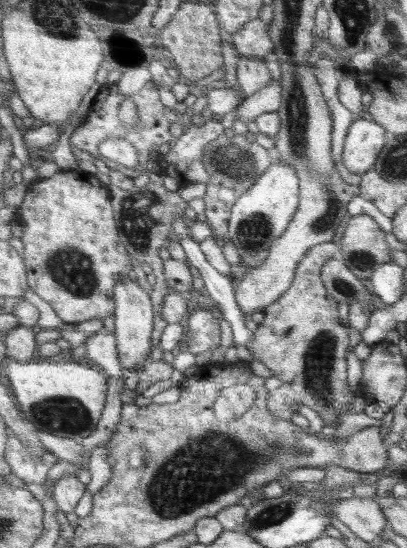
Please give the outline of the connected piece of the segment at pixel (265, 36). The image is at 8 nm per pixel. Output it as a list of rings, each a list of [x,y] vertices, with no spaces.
[[[260,18],[246,22],[238,32],[232,34],[236,50],[244,57],[264,58],[274,51],[274,42],[267,31],[267,24]]]

